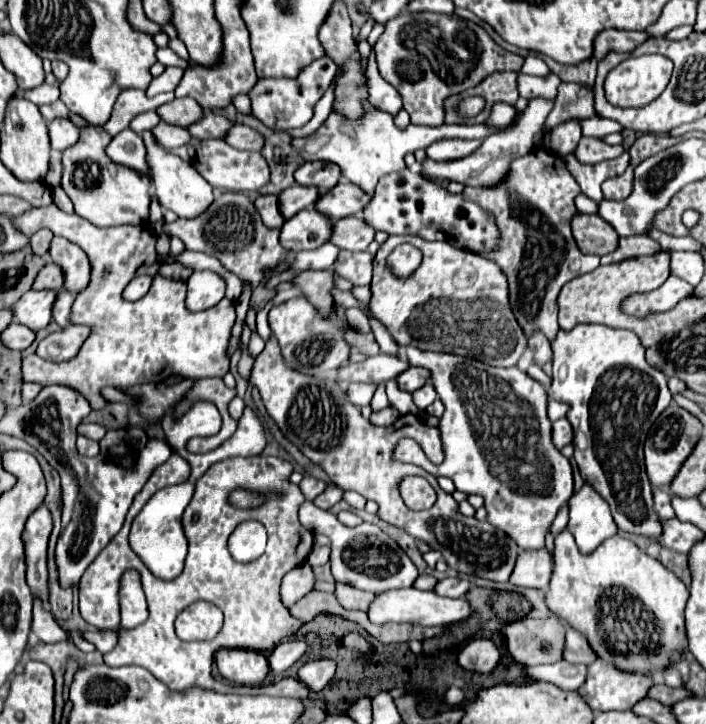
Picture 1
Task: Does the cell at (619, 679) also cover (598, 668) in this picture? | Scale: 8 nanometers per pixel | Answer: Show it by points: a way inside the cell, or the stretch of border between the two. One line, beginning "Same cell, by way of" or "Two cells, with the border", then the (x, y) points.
Same cell, by way of (609, 673)

